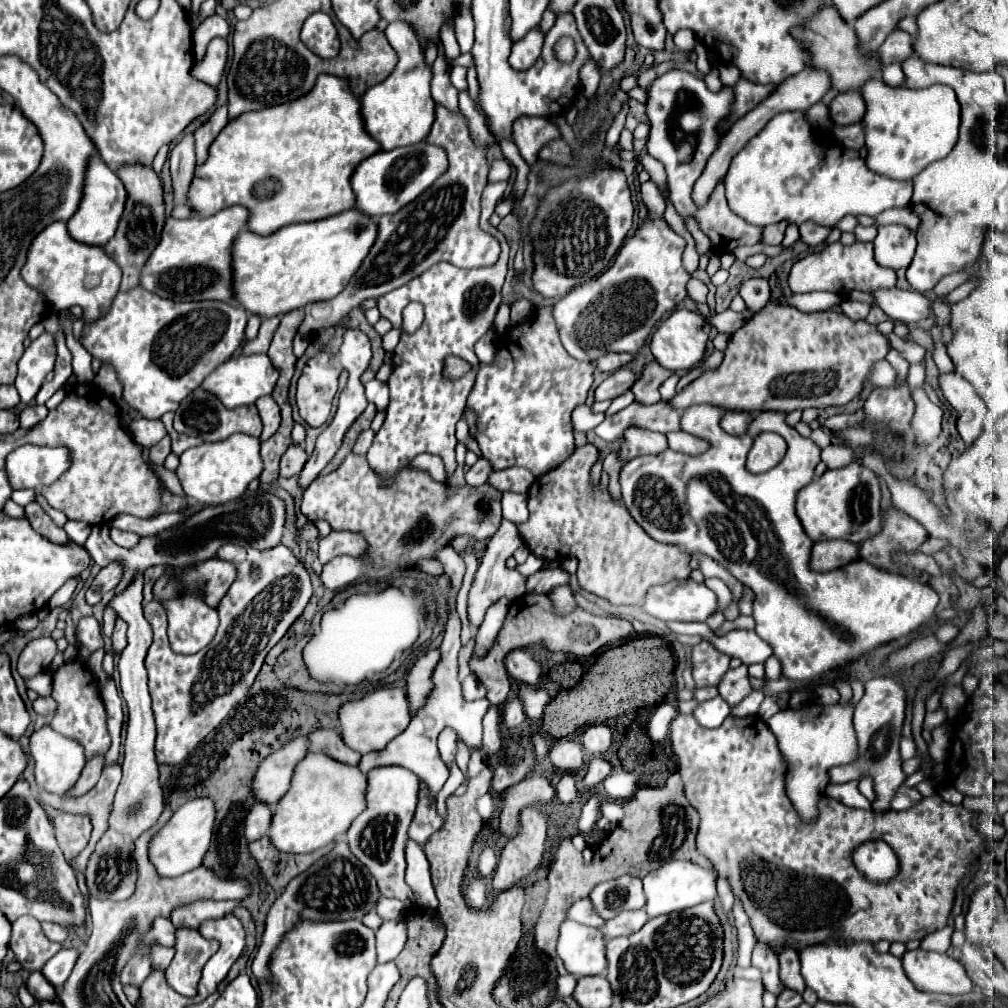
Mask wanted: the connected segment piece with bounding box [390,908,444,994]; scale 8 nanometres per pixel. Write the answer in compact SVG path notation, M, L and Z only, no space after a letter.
M414 908L412 912L406 912L408 942L404 950L398 954L398 958L394 960L400 970L400 980L390 990L390 994L400 994L408 984L408 980L414 976L422 976L424 980L428 980L428 986L432 986L434 992L438 992L438 984L432 974L430 960L442 946L444 930L434 926L436 918L438 918L436 912L430 914L418 908Z

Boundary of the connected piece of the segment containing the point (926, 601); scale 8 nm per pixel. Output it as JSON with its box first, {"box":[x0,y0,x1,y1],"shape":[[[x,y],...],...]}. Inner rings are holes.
{"box":[620,410,940,686],"shape":[[[718,410],[718,414],[718,422],[702,422],[700,418],[700,428],[694,426],[694,430],[690,430],[698,436],[702,434],[700,438],[710,444],[704,454],[688,456],[668,448],[652,456],[638,456],[630,460],[620,470],[624,506],[644,528],[644,532],[656,542],[676,544],[686,552],[702,552],[714,558],[718,564],[726,566],[744,586],[754,590],[756,634],[772,646],[774,656],[782,664],[782,674],[788,680],[818,686],[826,678],[836,678],[836,672],[842,670],[848,662],[854,662],[884,644],[912,634],[935,618],[940,596],[930,584],[920,584],[896,574],[884,574],[864,560],[854,560],[848,566],[836,568],[834,572],[810,572],[808,558],[814,542],[806,536],[794,506],[796,490],[802,490],[814,480],[814,470],[820,462],[820,448],[810,438],[802,438],[794,428],[790,428],[784,422],[786,414],[758,414],[746,436],[726,434],[720,428],[724,410]],[[762,432],[780,432],[780,436],[788,442],[788,452],[784,460],[770,472],[750,474],[744,466],[746,454],[752,448],[754,438]],[[720,476],[730,486],[720,486]]]}

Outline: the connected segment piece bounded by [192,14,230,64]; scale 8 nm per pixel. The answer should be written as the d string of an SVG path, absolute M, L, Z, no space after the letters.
M214 14L214 16L206 18L206 20L194 30L194 36L192 36L192 42L194 42L194 63L196 64L202 60L206 53L208 42L210 42L212 38L216 38L216 36L226 38L228 32L230 32L228 22L226 22L222 16Z

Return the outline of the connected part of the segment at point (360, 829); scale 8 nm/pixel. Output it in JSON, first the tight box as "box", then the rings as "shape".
{"box":[348,766,420,910],"shape":[[[380,766],[368,772],[368,808],[360,814],[348,830],[348,844],[352,854],[372,872],[382,896],[398,898],[406,910],[414,908],[414,894],[404,880],[406,870],[406,842],[408,828],[418,808],[420,780],[414,772],[402,766]]]}

